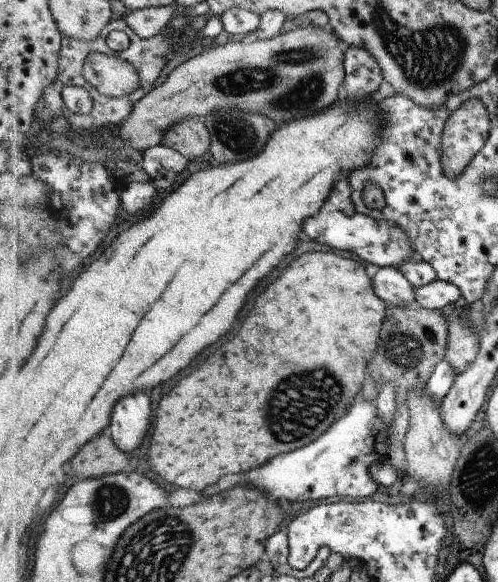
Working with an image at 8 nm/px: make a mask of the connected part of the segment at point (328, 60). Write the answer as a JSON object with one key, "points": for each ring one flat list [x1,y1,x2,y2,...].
{"points":[[310,24,307,27,296,26,284,34,278,34,270,39,232,39,226,38,216,43,209,50,192,57,176,67,162,86,156,87,144,100,136,105,134,112,122,123,120,136,116,140,124,146,130,146,146,153,152,147,162,145,166,132,186,118,210,116,216,110,246,110,262,114,276,124,286,124,314,116,312,112,326,110,332,106,344,82,344,68,342,68,342,54,338,48,338,36,326,32,328,27,318,27]]}

